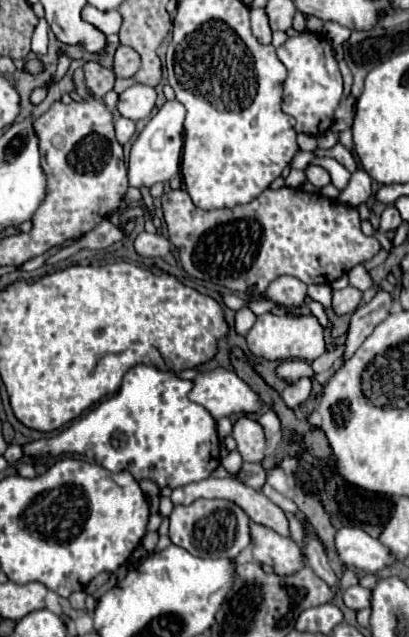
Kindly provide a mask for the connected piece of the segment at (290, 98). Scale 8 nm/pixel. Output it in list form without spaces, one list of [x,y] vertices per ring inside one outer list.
[[[300,34],[288,38],[276,50],[276,54],[288,70],[288,78],[284,82],[282,112],[296,118],[296,132],[310,136],[328,132],[334,122],[334,110],[342,98],[342,76],[330,42],[322,34]]]

